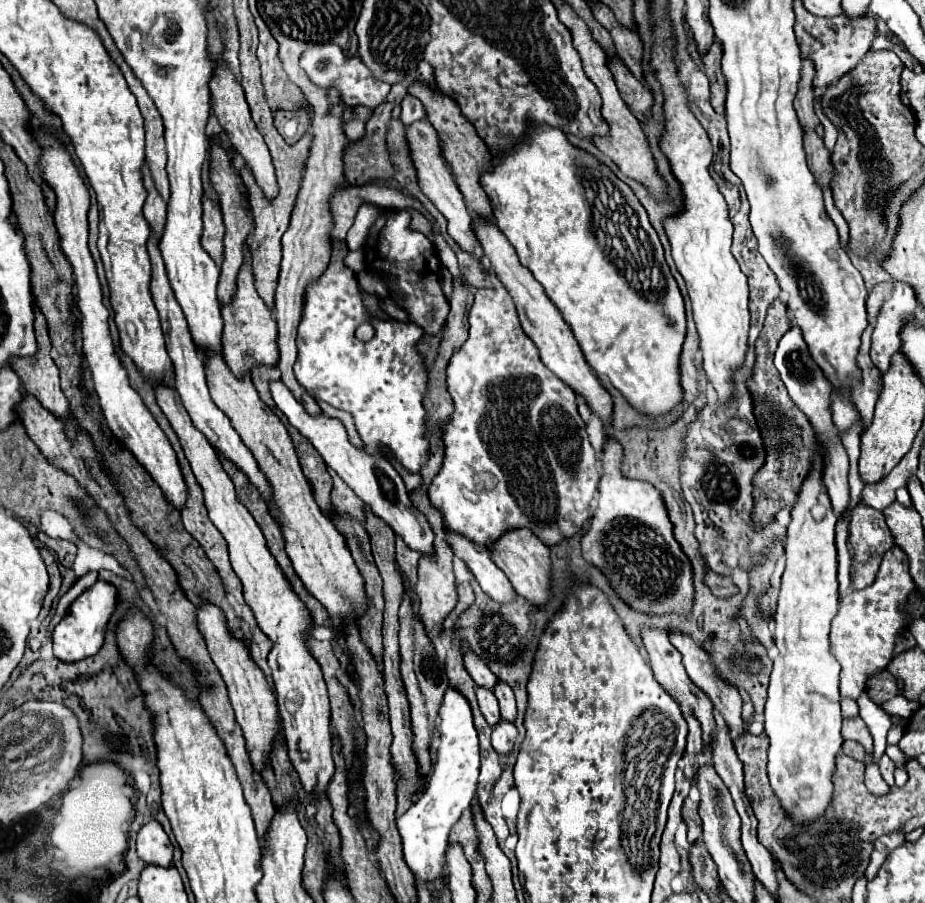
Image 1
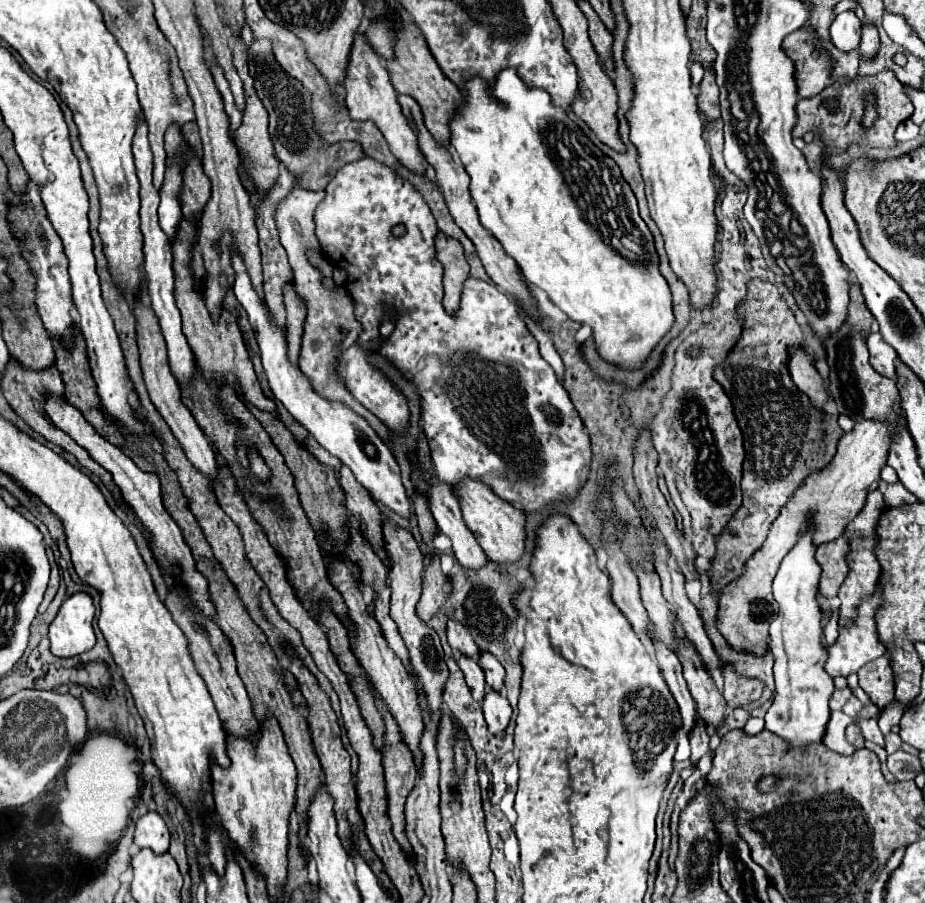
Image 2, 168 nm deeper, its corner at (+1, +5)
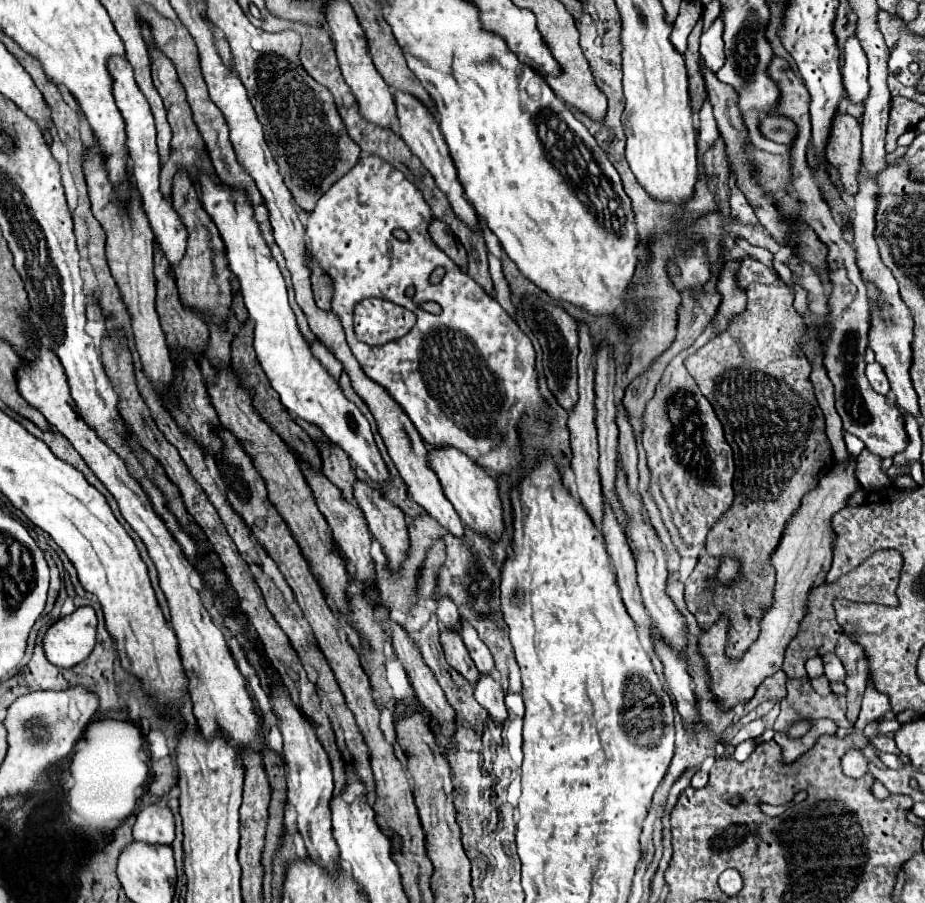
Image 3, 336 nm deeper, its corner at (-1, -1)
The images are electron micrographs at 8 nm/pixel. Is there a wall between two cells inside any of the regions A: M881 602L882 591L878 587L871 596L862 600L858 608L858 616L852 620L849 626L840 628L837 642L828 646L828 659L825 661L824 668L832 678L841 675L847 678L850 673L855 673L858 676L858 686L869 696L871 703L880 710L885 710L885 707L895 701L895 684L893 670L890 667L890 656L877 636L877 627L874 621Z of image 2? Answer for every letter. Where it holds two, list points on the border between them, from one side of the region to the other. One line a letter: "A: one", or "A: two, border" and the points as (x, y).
A: two, border (886, 653), (867, 662), (856, 674)

